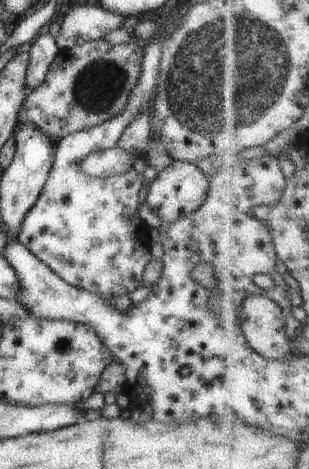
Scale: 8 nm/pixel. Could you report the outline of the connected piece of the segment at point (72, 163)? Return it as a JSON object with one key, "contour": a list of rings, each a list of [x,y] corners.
{"contour":[[[156,34],[150,43],[140,43],[143,56],[141,72],[137,84],[131,89],[128,101],[124,109],[114,117],[94,127],[77,131],[55,141],[54,159],[48,172],[48,177],[43,183],[37,200],[23,215],[16,240],[19,241],[33,256],[36,256],[45,266],[48,266],[63,282],[77,287],[78,289],[95,293],[112,302],[112,297],[119,294],[129,294],[137,286],[141,286],[141,274],[145,264],[152,258],[149,254],[149,227],[139,219],[137,209],[140,207],[139,188],[143,185],[143,177],[129,169],[125,174],[111,175],[108,177],[90,177],[80,168],[79,163],[84,156],[93,150],[108,149],[115,146],[116,139],[129,121],[140,111],[150,104],[149,96],[153,96],[155,90],[159,57],[161,52],[160,42],[163,36]]]}

